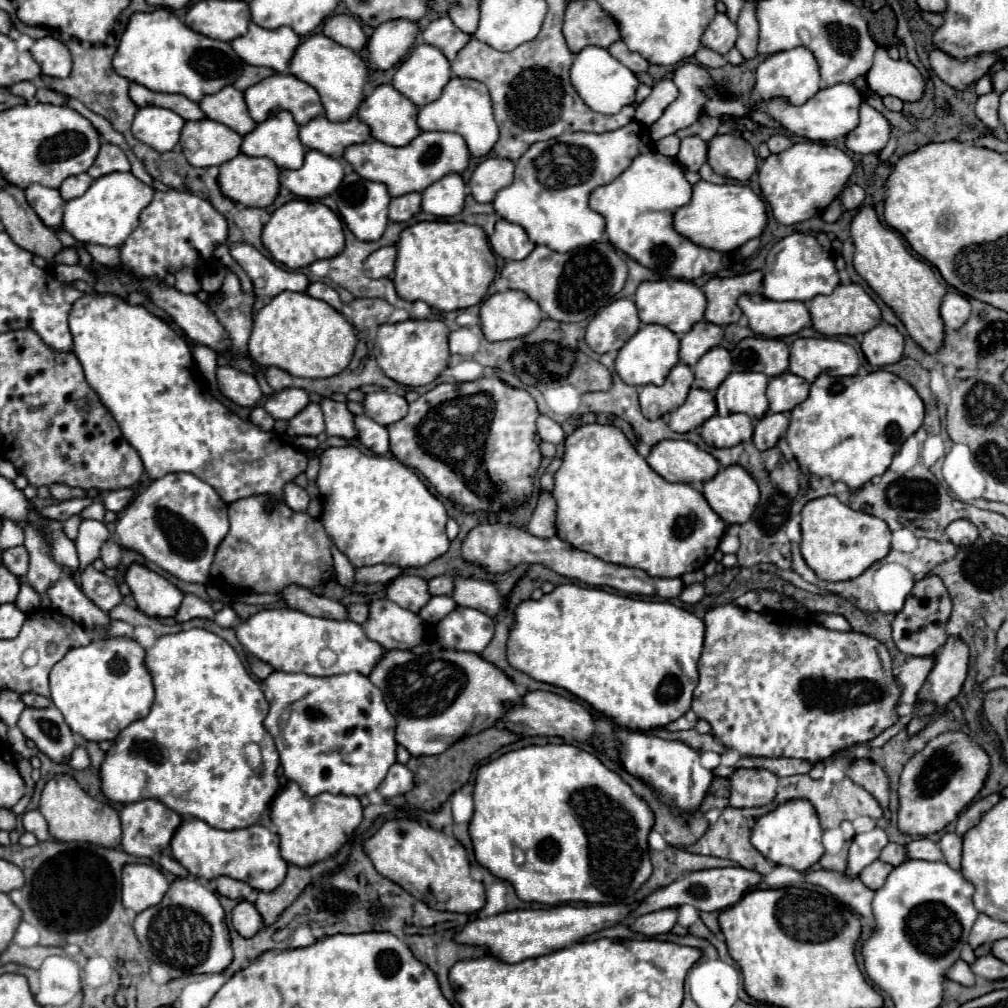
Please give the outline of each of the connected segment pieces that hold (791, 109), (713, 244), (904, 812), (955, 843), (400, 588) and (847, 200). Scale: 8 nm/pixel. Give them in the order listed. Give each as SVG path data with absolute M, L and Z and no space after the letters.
M838 83L832 87L820 89L804 105L794 105L786 97L772 97L772 99L762 99L756 105L756 109L768 113L774 121L780 123L780 127L788 129L792 135L806 137L810 141L832 141L832 139L844 137L848 131L852 131L858 125L860 101L862 101L862 97L854 85Z
M702 179L692 185L690 203L674 213L674 229L682 237L720 253L734 251L752 237L760 237L766 221L766 205L748 185L714 185Z
M946 731L930 739L902 769L898 783L898 829L922 837L942 831L980 793L988 771L990 755L968 733Z
M946 833L940 841L938 841L940 851L944 853L946 863L952 869L960 869L960 853L962 853L962 837L958 837L956 833Z
M400 575L396 579L392 579L386 587L386 597L390 601L394 601L396 605L412 611L412 613L420 613L420 609L430 601L430 591L428 591L428 583L420 577L410 577L410 575Z
M858 185L846 187L846 189L840 193L840 201L842 201L844 209L848 209L848 211L860 209L860 207L862 207L862 201L864 201L864 189L858 187Z

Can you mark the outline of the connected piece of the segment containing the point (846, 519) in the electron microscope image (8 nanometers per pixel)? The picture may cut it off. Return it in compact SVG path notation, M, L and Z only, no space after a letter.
M834 495L812 499L802 509L802 543L800 551L808 567L824 581L846 581L862 575L874 561L890 551L890 527L886 521L854 511Z

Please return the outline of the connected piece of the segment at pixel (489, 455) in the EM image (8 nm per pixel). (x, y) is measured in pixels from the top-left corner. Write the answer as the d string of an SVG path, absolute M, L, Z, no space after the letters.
M496 375L468 383L442 383L424 393L418 401L410 403L410 411L404 419L388 425L390 451L398 461L420 471L444 499L454 503L458 511L514 513L532 497L534 477L542 461L540 447L536 443L538 415L536 401L528 391L512 387Z

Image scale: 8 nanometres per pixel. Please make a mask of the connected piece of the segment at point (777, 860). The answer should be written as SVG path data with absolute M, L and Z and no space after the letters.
M798 799L788 801L774 809L772 813L760 817L752 829L752 845L774 865L792 867L796 871L808 871L824 855L822 829L814 807L808 801Z

